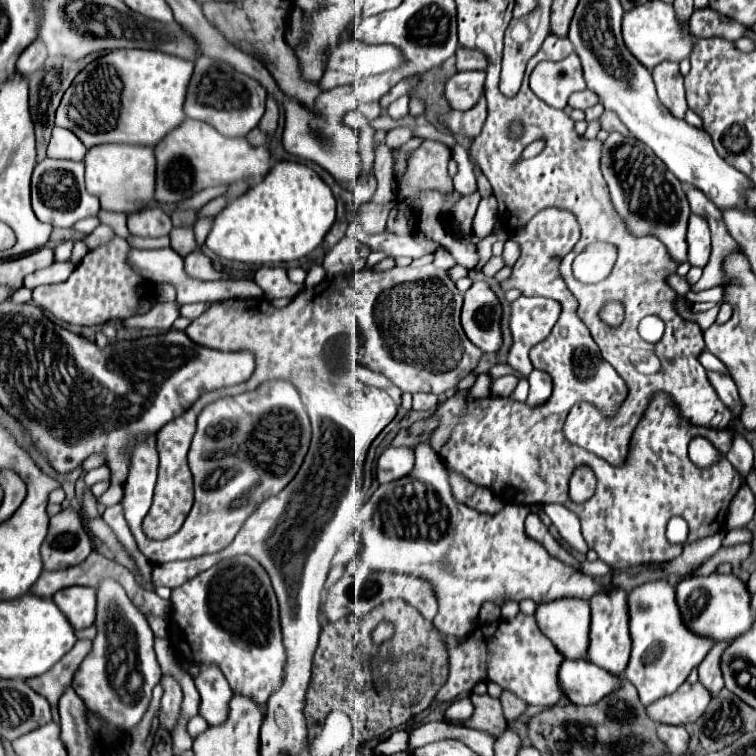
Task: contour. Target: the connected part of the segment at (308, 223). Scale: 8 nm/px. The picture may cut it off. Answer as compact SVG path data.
M277 161L273 169L247 193L231 201L213 221L205 245L219 257L241 263L273 265L311 253L335 221L335 197L321 177L307 165Z

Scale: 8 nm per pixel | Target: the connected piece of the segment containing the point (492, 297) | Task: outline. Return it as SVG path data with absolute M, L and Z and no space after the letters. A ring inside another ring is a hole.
M485 281L473 283L473 287L465 293L461 323L467 337L479 349L483 349L483 353L495 353L503 345L501 315L503 309L495 291ZM497 309L499 309L499 317L497 317ZM489 311L491 311L491 325L489 325Z

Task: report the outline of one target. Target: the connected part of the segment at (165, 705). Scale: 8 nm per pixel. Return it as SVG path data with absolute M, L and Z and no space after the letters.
M163 675L161 677L161 687L163 687L163 697L161 697L161 725L169 731L173 731L177 715L179 715L179 707L181 707L181 685L173 675Z

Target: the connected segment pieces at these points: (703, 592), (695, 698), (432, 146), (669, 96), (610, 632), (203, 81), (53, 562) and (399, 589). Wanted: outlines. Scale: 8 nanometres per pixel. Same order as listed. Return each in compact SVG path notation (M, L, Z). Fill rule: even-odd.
M711 573L709 577L683 577L675 587L675 601L681 611L683 623L701 637L713 639L715 643L733 639L749 629L753 625L753 613L749 609L749 591L747 585L731 575L723 573Z
M697 681L697 683L683 683L675 693L657 699L647 707L649 719L655 723L665 723L665 725L687 725L691 721L697 721L711 697L709 691Z
M425 141L407 159L407 171L395 175L397 199L405 201L417 197L421 191L439 191L449 195L453 191L453 179L447 175L451 149L439 141Z
M663 61L653 69L653 81L657 87L657 95L661 103L673 113L677 119L685 119L685 113L689 109L683 89L683 75L679 71L679 63Z
M611 587L607 591L599 591L589 599L591 603L591 627L589 627L589 649L587 661L595 663L597 667L609 671L611 675L621 675L629 661L631 639L629 639L629 621L627 621L627 605L625 605L625 591L621 587Z
M201 55L195 61L195 69L187 85L183 111L191 119L213 125L219 133L225 133L229 137L245 137L261 121L265 113L265 99L267 91L261 85L257 85L257 81L239 71L237 71L237 91L235 91L235 69L221 59L211 59Z
M63 509L49 521L41 559L45 571L67 569L83 563L91 553L91 541L81 515L75 509Z
M379 571L379 603L393 597L401 597L413 605L427 621L431 621L437 613L437 599L433 597L433 587L429 581L403 573Z

